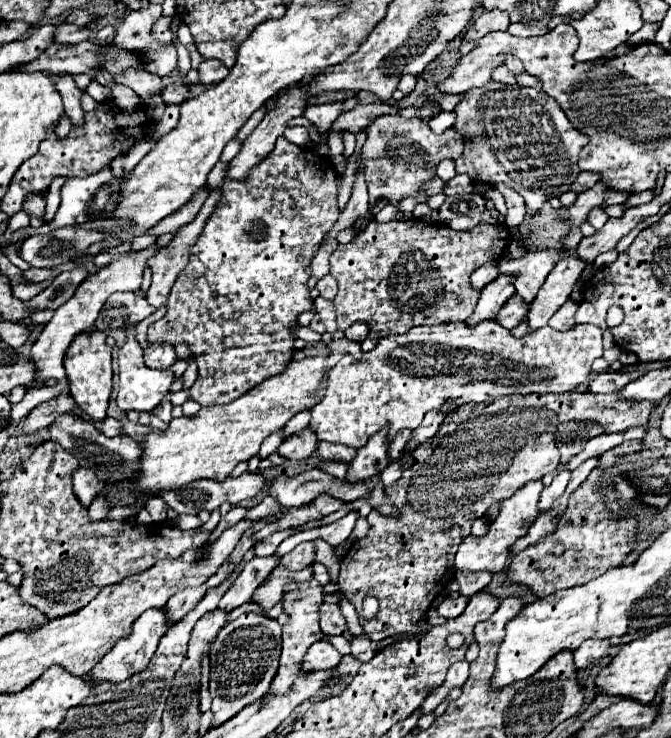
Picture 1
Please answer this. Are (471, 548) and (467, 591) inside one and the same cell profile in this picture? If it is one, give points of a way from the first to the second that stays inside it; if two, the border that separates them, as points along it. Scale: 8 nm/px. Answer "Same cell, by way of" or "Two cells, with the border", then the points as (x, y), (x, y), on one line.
Two cells, with the border (455, 570), (468, 570), (473, 572), (491, 571), (493, 574)

